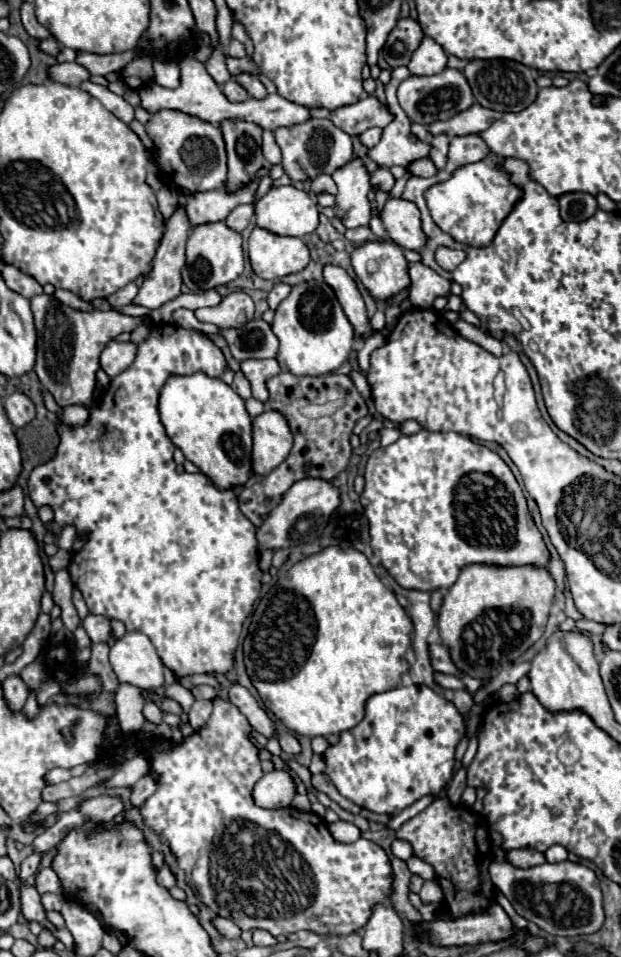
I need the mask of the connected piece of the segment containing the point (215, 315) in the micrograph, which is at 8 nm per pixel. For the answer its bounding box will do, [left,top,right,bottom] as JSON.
[194,291,254,327]

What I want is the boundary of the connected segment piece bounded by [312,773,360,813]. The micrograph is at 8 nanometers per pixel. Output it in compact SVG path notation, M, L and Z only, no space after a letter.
M326 773L314 775L314 777L312 777L312 785L314 785L318 791L326 793L326 795L328 795L332 801L336 801L340 807L344 807L344 809L348 809L348 811L352 811L352 813L360 813L360 809L358 809L356 805L352 805L346 797L342 797L342 795L338 793L338 789L332 785L332 781L330 781L330 777L328 777Z

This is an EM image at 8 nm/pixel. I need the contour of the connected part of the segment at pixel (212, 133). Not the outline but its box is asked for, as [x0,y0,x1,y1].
[146,109,226,193]

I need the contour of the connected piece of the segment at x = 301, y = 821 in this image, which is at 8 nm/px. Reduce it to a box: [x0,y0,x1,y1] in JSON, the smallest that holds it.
[136,699,392,937]

